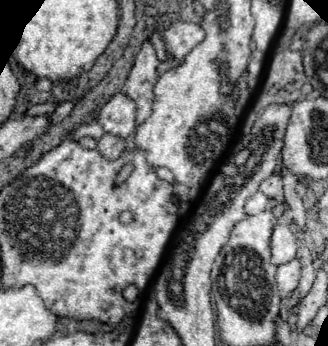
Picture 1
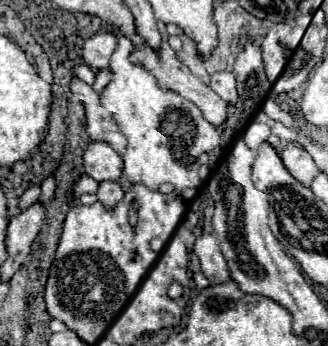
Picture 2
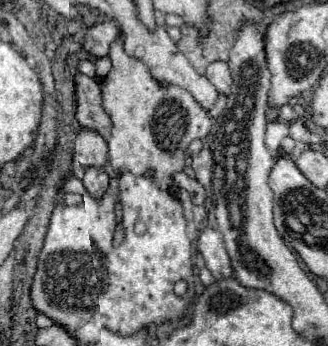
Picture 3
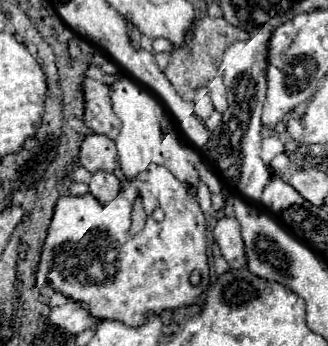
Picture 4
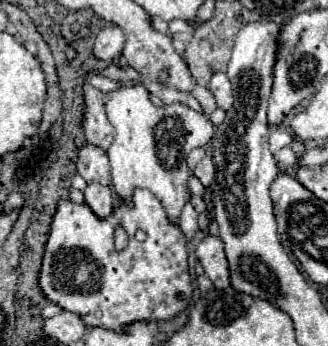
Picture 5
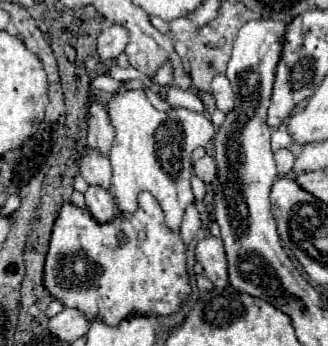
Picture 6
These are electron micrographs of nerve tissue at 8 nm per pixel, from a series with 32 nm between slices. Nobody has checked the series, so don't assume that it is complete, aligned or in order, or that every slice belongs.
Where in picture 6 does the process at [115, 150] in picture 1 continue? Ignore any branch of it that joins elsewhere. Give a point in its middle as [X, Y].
[100, 202]

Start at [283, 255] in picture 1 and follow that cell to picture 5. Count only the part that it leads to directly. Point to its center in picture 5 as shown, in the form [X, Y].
[324, 183]

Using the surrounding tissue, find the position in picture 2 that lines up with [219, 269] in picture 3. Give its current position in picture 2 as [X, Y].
[214, 273]

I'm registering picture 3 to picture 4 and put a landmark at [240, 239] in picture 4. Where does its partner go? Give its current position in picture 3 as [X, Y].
[224, 250]

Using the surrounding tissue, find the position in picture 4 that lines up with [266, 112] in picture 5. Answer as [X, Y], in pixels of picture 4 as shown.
[261, 118]

